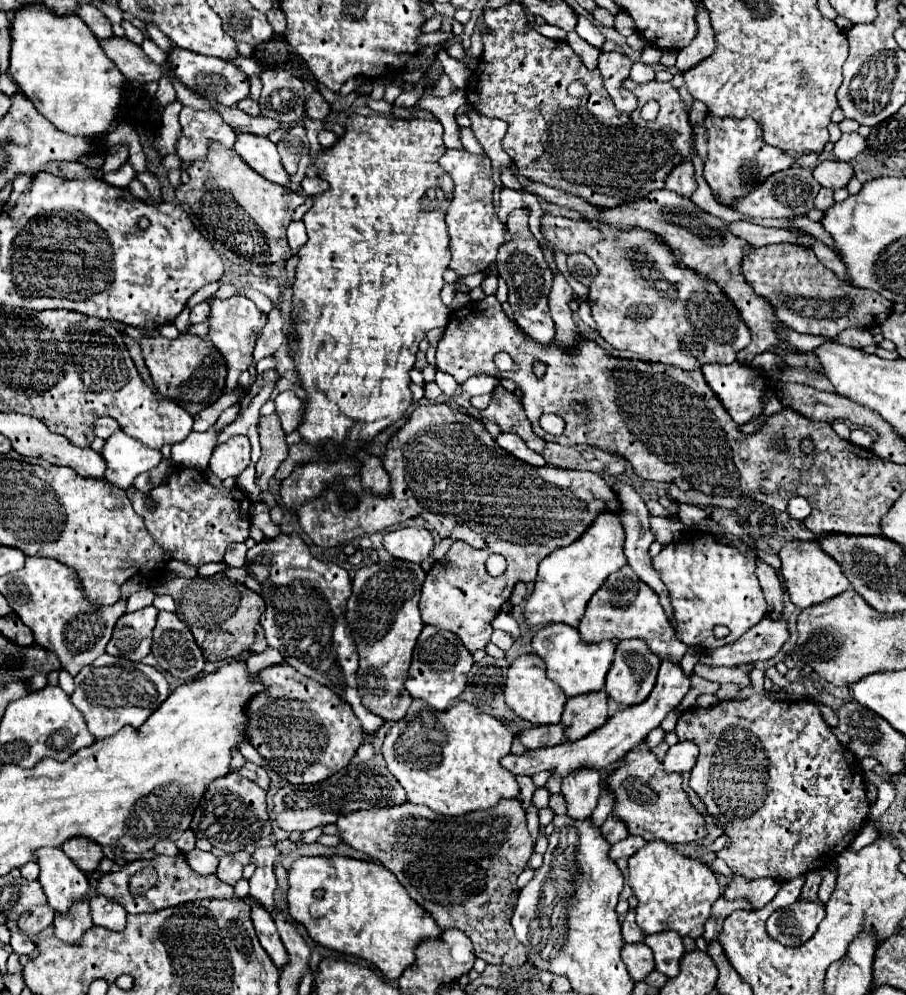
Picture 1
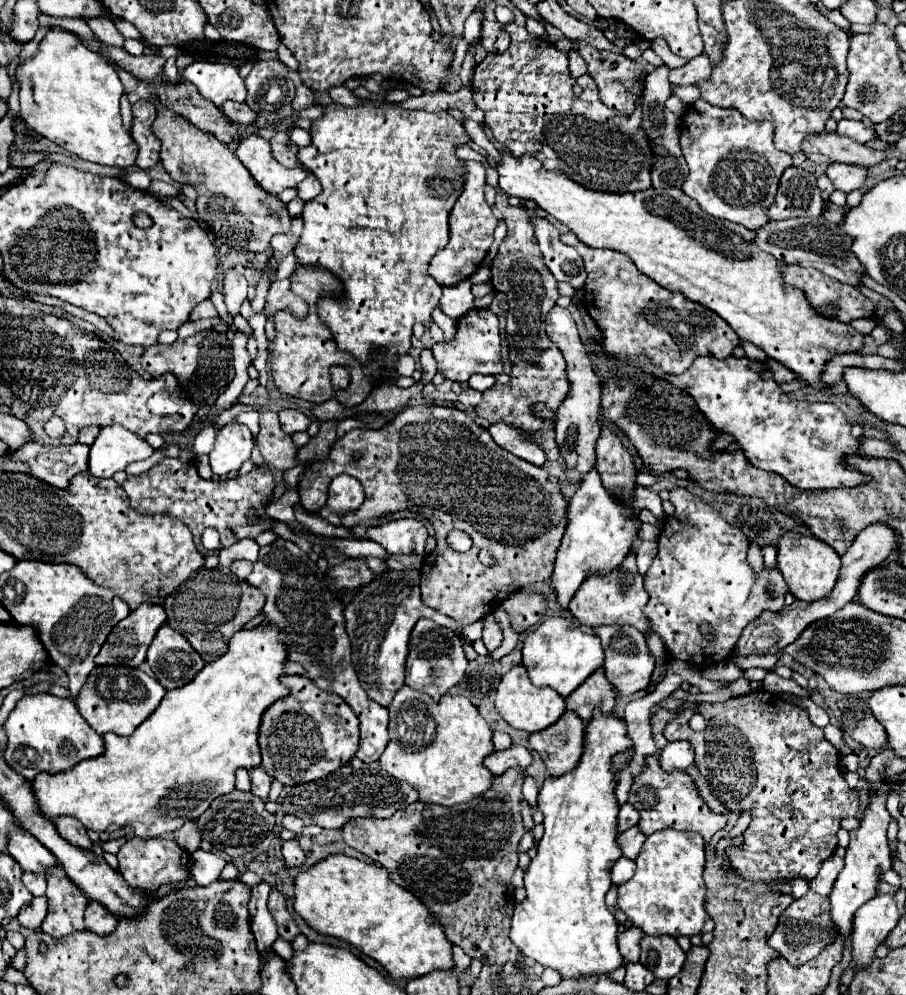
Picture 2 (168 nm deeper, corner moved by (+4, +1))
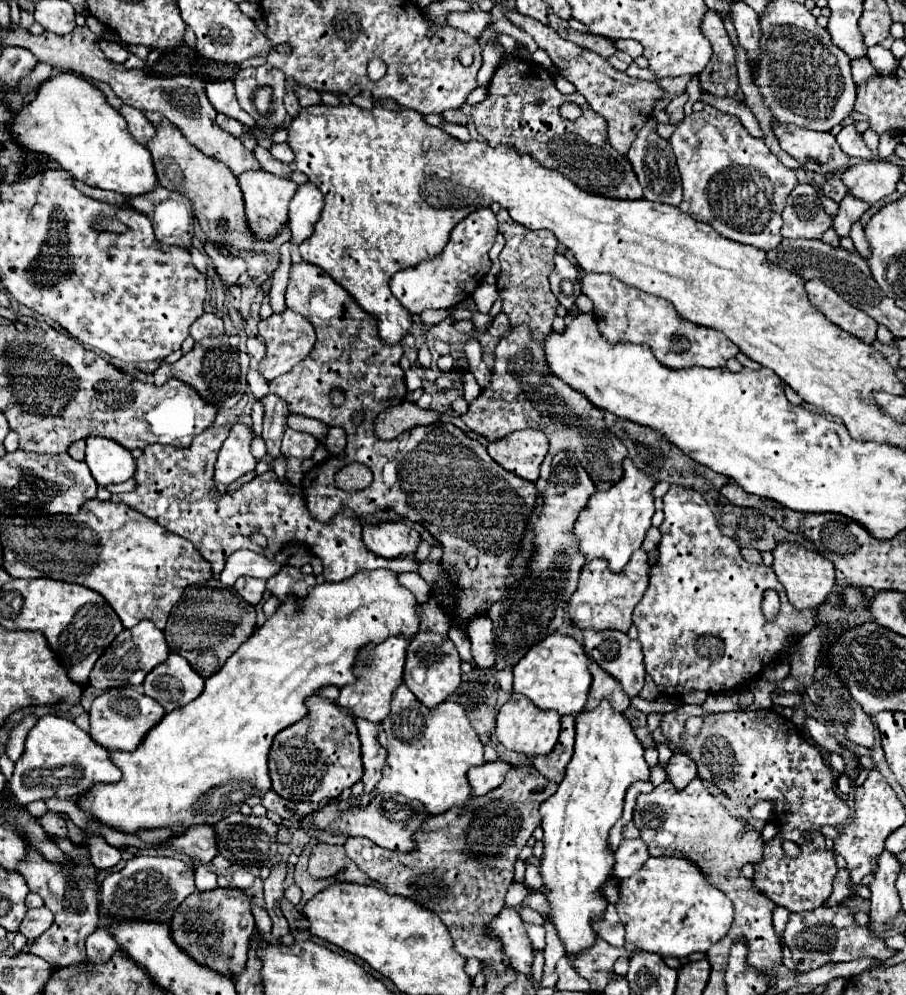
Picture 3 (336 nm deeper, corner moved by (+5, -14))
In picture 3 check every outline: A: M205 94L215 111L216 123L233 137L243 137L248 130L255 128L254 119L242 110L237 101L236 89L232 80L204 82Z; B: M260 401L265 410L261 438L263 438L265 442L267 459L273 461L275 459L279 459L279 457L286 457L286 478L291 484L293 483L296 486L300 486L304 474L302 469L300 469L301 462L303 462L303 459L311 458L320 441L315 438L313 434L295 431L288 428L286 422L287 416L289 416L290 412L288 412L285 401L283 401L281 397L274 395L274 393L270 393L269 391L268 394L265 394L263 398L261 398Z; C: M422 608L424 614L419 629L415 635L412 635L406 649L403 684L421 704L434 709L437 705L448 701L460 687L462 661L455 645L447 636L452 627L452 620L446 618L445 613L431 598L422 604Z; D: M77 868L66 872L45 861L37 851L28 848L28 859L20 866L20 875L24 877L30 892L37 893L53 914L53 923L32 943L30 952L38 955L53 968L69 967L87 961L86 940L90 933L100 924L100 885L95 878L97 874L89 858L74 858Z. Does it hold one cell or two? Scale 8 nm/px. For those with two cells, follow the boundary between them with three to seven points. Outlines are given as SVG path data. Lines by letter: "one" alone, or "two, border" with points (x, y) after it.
A: two, border (217, 113), (221, 112), (228, 115), (248, 129)
B: two, border (287, 428), (283, 431), (280, 445), (280, 450), (284, 456)
C: one
D: one

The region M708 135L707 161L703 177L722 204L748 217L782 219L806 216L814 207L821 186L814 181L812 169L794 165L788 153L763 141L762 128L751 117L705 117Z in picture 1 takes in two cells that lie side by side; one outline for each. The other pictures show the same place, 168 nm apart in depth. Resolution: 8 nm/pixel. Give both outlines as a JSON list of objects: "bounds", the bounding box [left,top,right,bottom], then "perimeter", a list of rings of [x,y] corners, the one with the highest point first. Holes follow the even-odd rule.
[{"bounds":[703,114,794,205],"perimeter":[[[709,114],[705,117],[705,127],[708,132],[708,159],[703,163],[703,177],[723,205],[736,203],[768,176],[794,165],[794,159],[788,153],[763,141],[762,128],[751,117],[718,118]]]},{"bounds":[729,165,820,219],"perimeter":[[[793,165],[793,167],[768,176],[753,191],[741,196],[740,199],[736,200],[736,203],[730,204],[729,208],[748,217],[760,217],[762,219],[806,216],[810,209],[813,209],[814,199],[818,196],[820,189],[819,183],[813,179],[811,168]]]}]

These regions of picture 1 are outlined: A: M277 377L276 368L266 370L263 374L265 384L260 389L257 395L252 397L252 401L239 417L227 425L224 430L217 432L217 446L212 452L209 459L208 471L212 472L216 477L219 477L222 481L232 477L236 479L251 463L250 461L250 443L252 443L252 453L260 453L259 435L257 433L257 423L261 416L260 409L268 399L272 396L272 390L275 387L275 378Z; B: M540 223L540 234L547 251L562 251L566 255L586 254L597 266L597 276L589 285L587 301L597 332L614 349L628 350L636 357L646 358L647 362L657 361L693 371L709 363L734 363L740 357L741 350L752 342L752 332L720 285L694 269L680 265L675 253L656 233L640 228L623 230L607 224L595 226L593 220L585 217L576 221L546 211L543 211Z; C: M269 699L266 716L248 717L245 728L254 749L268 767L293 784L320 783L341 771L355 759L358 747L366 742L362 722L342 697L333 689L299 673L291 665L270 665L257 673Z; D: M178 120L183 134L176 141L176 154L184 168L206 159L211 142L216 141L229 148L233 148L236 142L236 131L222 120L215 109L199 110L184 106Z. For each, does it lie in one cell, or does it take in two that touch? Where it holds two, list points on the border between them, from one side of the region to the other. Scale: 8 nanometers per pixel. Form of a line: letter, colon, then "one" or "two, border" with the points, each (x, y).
A: two, border (250, 442), (243, 434), (236, 434), (231, 435), (224, 442), (217, 445)
B: one
C: one
D: one

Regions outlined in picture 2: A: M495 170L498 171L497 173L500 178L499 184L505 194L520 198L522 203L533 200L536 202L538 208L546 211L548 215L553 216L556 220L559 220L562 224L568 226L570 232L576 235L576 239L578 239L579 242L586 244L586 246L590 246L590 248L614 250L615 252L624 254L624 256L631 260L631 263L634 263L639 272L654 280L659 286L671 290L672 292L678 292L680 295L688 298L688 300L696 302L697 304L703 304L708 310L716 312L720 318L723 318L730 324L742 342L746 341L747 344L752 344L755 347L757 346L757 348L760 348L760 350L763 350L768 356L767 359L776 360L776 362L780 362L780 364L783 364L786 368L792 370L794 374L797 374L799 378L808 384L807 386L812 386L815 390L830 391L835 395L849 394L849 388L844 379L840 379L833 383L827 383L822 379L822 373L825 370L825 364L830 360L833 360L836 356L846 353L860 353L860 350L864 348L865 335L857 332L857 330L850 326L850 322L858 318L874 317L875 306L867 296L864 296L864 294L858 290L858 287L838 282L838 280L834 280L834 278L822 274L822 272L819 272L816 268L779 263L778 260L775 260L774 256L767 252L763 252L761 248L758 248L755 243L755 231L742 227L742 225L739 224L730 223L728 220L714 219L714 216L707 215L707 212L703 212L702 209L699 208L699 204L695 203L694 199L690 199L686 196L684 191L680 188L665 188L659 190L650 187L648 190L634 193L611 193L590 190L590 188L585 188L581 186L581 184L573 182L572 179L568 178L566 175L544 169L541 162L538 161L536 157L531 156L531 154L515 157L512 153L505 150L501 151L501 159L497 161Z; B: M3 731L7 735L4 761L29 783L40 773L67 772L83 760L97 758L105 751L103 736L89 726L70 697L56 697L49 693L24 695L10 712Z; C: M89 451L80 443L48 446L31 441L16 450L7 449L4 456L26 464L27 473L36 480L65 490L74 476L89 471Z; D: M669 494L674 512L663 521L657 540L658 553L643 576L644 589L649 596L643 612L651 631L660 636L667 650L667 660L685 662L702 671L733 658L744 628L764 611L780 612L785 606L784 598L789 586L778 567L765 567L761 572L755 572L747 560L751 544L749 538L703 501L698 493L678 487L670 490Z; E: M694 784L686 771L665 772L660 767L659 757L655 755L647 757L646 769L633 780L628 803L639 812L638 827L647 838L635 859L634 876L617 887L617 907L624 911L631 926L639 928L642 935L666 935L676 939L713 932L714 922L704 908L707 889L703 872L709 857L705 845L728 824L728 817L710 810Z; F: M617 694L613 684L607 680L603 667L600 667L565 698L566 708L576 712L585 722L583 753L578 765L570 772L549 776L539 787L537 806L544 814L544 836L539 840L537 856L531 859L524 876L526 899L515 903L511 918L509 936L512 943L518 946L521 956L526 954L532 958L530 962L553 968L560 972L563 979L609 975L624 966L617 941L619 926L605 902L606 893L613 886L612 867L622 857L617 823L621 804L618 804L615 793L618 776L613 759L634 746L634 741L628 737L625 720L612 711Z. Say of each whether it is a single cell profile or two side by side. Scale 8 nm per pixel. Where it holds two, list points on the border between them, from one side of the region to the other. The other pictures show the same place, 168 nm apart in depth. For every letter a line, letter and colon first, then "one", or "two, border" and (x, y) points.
A: two, border (782, 264), (782, 278), (799, 287), (813, 309), (828, 318), (849, 323)
B: one
C: one
D: one
E: two, border (647, 837), (653, 831), (672, 828), (683, 831), (695, 831), (702, 837), (705, 844)
F: two, border (611, 711), (605, 712), (596, 706), (592, 710), (590, 719), (585, 723)

